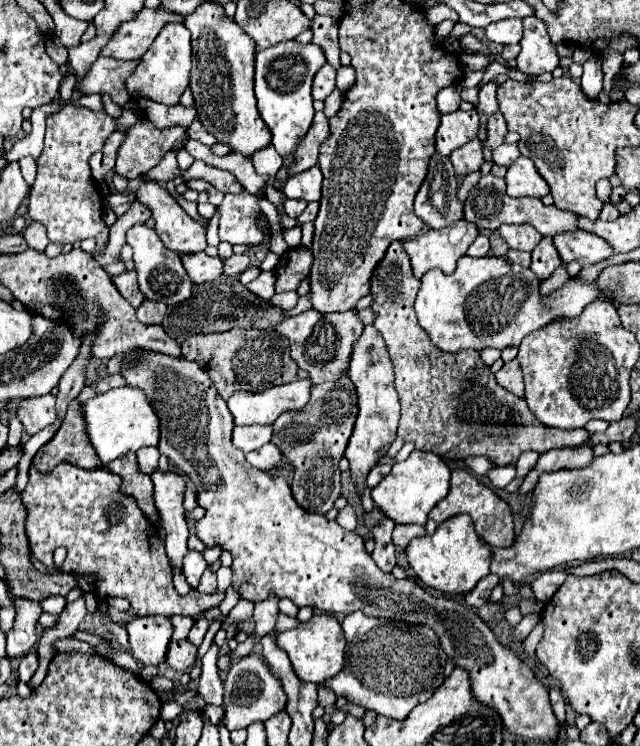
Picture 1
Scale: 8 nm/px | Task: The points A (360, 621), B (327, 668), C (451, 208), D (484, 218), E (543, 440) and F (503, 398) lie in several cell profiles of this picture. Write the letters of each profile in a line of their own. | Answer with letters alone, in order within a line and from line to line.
A
B
C
D
E F

